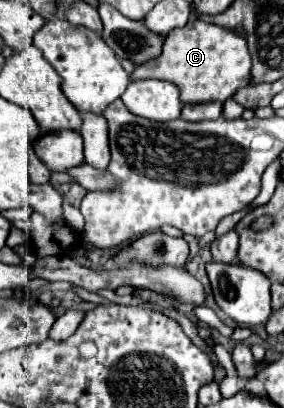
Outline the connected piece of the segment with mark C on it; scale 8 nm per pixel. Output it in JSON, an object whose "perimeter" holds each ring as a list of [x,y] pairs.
{"perimeter":[[[190,19],[182,29],[172,29],[164,41],[162,55],[156,61],[136,67],[132,79],[166,79],[174,81],[182,93],[182,103],[226,101],[240,87],[250,85],[252,57],[246,37],[230,27]]]}

